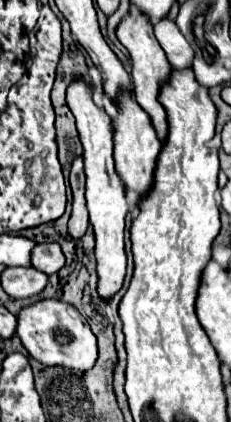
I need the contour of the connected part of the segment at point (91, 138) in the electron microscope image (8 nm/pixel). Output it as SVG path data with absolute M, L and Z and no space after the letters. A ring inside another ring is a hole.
M75 76L69 86L67 86L67 106L71 108L75 120L77 120L77 130L79 138L83 144L83 158L85 158L85 176L87 176L87 208L89 208L89 222L95 228L95 256L97 256L97 272L99 272L99 282L97 290L101 298L111 298L123 284L125 278L125 266L127 266L127 256L125 256L125 216L127 216L127 202L125 202L125 190L123 184L115 172L113 166L113 118L99 108L93 102L93 84L89 84L83 76Z

